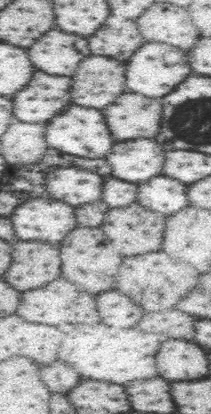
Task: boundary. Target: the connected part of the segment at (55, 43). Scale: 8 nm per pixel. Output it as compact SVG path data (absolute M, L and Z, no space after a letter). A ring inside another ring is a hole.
M60 30L46 32L32 48L28 56L38 70L56 76L72 76L78 64L90 54L88 42L82 36L66 34ZM46 54L46 56L44 56Z

